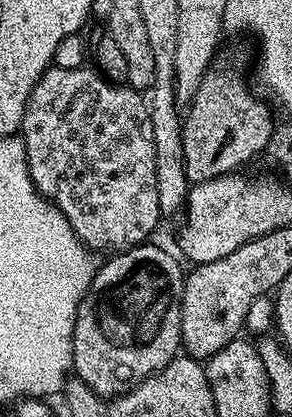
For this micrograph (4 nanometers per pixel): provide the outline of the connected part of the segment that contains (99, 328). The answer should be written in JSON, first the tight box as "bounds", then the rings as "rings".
{"bounds":[73,245,184,400],"rings":[[[150,245],[107,257],[76,316],[73,373],[107,400],[139,386],[180,354],[184,269],[168,251]]]}

